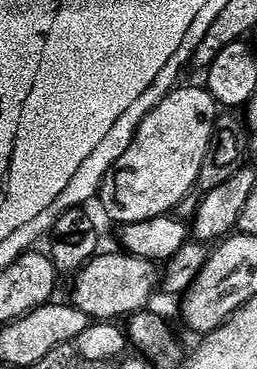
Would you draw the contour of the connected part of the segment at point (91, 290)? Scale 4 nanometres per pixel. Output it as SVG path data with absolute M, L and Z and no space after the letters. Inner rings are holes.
M116 252L117 254L98 253L97 257L76 275L73 286L72 305L83 311L97 322L113 322L128 319L134 314L144 311L153 293L159 290L158 263L136 258L133 254Z

